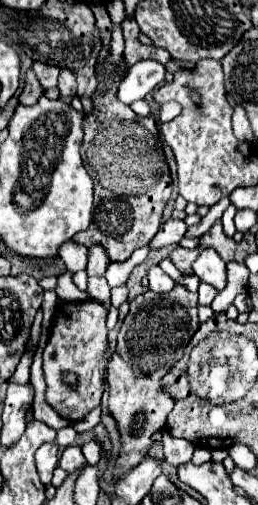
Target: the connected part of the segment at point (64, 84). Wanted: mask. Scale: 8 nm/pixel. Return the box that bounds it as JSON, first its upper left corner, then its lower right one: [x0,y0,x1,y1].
[57,68,77,98]

